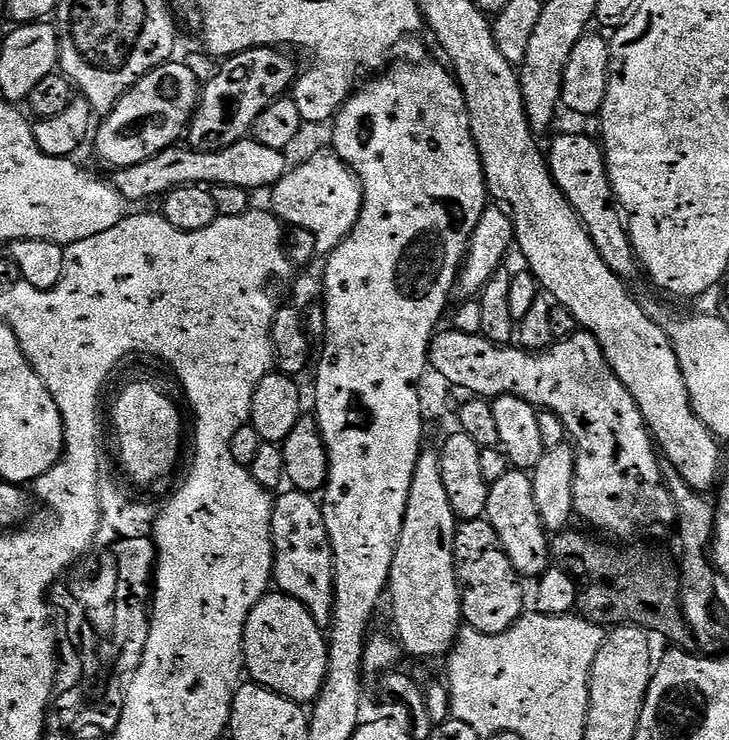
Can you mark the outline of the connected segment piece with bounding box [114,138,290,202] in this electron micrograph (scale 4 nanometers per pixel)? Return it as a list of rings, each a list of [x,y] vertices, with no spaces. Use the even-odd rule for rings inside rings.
[[[245,138],[234,146],[223,148],[217,152],[197,152],[191,146],[173,146],[160,152],[154,158],[142,162],[138,166],[119,169],[115,173],[114,183],[124,199],[129,202],[148,200],[151,196],[163,197],[173,188],[181,188],[183,184],[202,184],[215,186],[229,184],[239,188],[255,190],[255,188],[271,189],[290,167],[285,153],[278,148],[262,146],[257,140]]]

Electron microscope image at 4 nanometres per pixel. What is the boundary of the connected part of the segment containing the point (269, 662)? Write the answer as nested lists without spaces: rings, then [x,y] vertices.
[[[269,594],[248,615],[244,627],[244,666],[255,683],[308,706],[316,701],[328,677],[328,645],[321,625],[314,622],[302,602],[283,594]]]

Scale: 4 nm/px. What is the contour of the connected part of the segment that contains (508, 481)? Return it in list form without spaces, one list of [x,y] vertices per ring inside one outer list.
[[[509,470],[488,489],[486,518],[494,526],[504,552],[521,577],[539,578],[550,567],[550,533],[540,521],[531,475],[524,470]]]

